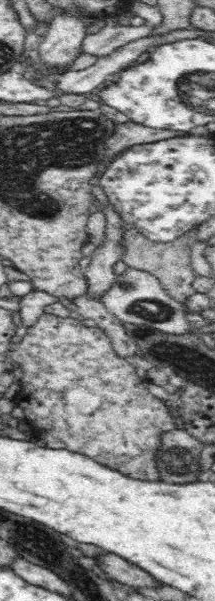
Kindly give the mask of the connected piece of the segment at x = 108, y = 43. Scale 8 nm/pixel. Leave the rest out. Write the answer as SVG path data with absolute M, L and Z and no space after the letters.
M117 16L106 18L107 26L97 34L89 34L83 40L83 53L94 54L97 57L108 56L113 50L150 36L155 32L155 24L143 24L142 26L119 26Z

